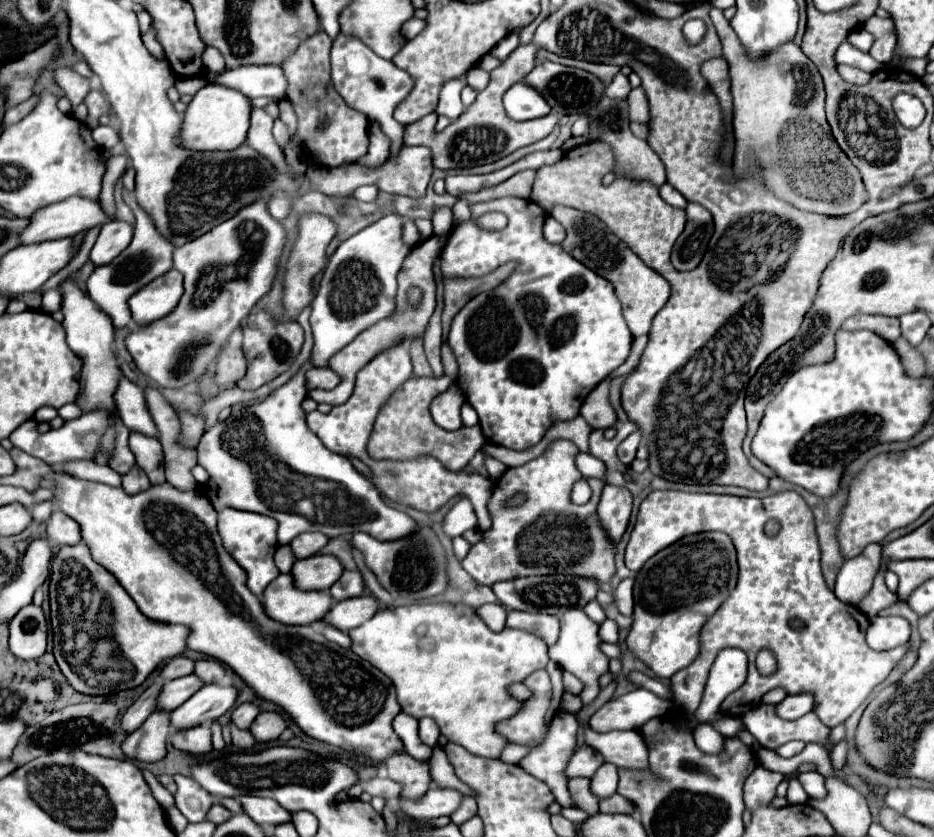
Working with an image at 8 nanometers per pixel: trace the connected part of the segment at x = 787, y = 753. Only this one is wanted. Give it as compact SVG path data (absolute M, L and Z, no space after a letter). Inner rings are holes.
M789 742L789 744L785 744L783 748L777 748L775 752L777 752L779 756L783 756L783 758L791 758L791 756L803 752L803 748L805 748L803 742Z

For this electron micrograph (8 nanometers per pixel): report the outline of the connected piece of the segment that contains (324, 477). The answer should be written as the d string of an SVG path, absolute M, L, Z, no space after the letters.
M309 358L289 382L273 390L265 400L235 410L227 420L215 424L201 436L197 446L199 464L211 476L209 484L201 486L203 494L211 498L215 510L229 506L275 518L279 522L279 544L289 544L301 532L323 532L329 538L367 532L377 540L399 540L401 536L409 536L409 532L417 530L417 524L405 512L389 508L377 488L353 468L349 458L327 450L323 442L307 428L301 402L307 396L305 374L311 368L315 368L315 364Z

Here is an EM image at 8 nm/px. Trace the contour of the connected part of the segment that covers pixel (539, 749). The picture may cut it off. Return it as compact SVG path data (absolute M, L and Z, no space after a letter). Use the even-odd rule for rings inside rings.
M559 711L552 719L551 724L549 724L549 730L547 730L547 736L541 744L537 744L519 764L525 772L529 772L531 776L543 780L551 792L555 794L557 802L565 808L577 808L569 796L569 790L567 790L567 776L565 776L565 768L577 748L577 730L579 730L579 725L576 717L568 712Z

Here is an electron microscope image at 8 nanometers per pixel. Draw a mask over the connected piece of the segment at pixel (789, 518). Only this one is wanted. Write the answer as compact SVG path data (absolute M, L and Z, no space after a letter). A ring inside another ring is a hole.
M653 490L650 493L641 502L637 522L633 526L633 532L631 532L627 550L625 550L625 566L629 570L637 572L659 550L663 550L665 546L671 546L673 542L677 542L689 534L721 530L733 540L733 544L737 548L737 562L739 562L737 588L719 606L719 610L711 616L711 620L703 626L699 658L691 666L687 666L671 676L673 700L685 712L697 710L711 664L715 662L715 658L721 650L731 646L731 648L745 650L745 654L749 656L749 676L737 692L733 692L725 698L725 702L721 706L723 714L731 714L731 716L739 718L739 716L743 716L745 710L759 706L759 700L765 692L781 686L781 688L787 688L789 694L803 694L803 692L813 694L815 696L813 712L821 718L821 722L827 728L835 728L837 724L843 724L863 704L863 700L873 692L873 688L879 686L891 674L891 670L899 664L899 660L909 652L911 642L907 642L895 650L889 650L889 652L875 652L867 646L865 632L869 628L869 618L856 606L839 602L837 596L825 583L824 577L821 576L815 518L813 518L813 512L807 506L807 502L797 492L779 492L779 494L773 494L767 498L739 498L739 496L733 495L695 493L693 490ZM769 520L777 520L781 524L781 530L777 536L765 534L763 528L765 528L765 522L769 522ZM791 620L801 620L803 628L801 630L791 628L791 624L789 624ZM759 648L769 648L775 652L777 664L779 664L775 674L761 676L757 672L755 656L757 656Z

